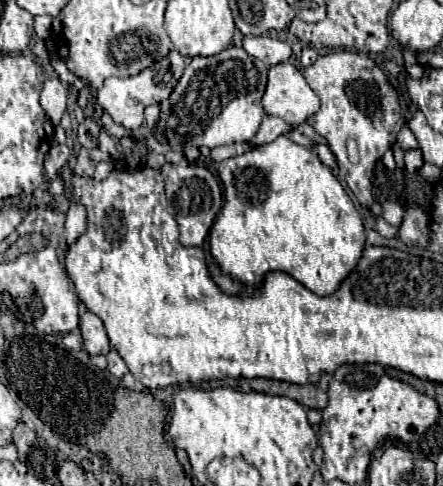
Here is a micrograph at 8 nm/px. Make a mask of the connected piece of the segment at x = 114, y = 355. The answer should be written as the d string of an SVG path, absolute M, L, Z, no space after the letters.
M114 348L106 354L106 360L108 360L108 370L110 370L114 376L122 378L122 376L128 372L128 368L126 368L124 360L120 358L120 354L118 354Z

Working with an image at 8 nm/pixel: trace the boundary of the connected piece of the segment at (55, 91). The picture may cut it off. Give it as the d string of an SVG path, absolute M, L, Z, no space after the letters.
M58 78L44 82L42 94L40 94L40 104L46 110L52 124L58 126L62 114L66 112L66 88Z

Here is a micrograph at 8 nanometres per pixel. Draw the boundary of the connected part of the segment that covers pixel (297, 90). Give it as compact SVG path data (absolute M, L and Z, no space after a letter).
M282 62L268 72L262 106L266 114L278 116L292 126L300 126L320 110L320 98L306 84L304 74L296 66Z

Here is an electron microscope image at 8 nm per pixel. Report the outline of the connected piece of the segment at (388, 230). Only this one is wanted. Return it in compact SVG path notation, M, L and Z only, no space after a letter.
M378 216L378 218L376 218L376 232L378 232L380 236L384 236L384 238L394 238L398 230L396 230L396 226L388 224L382 216Z

